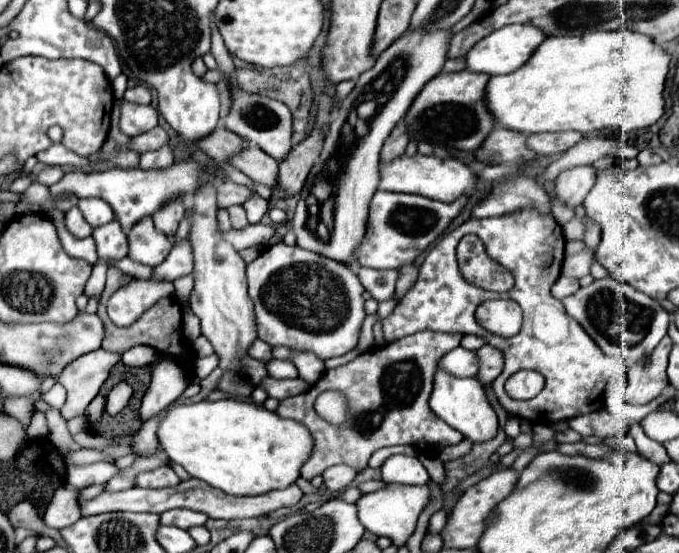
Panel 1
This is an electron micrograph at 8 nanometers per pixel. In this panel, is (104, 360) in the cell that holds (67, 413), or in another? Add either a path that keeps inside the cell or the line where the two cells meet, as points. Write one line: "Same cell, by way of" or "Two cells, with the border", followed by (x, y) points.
Same cell, by way of (77, 382)

